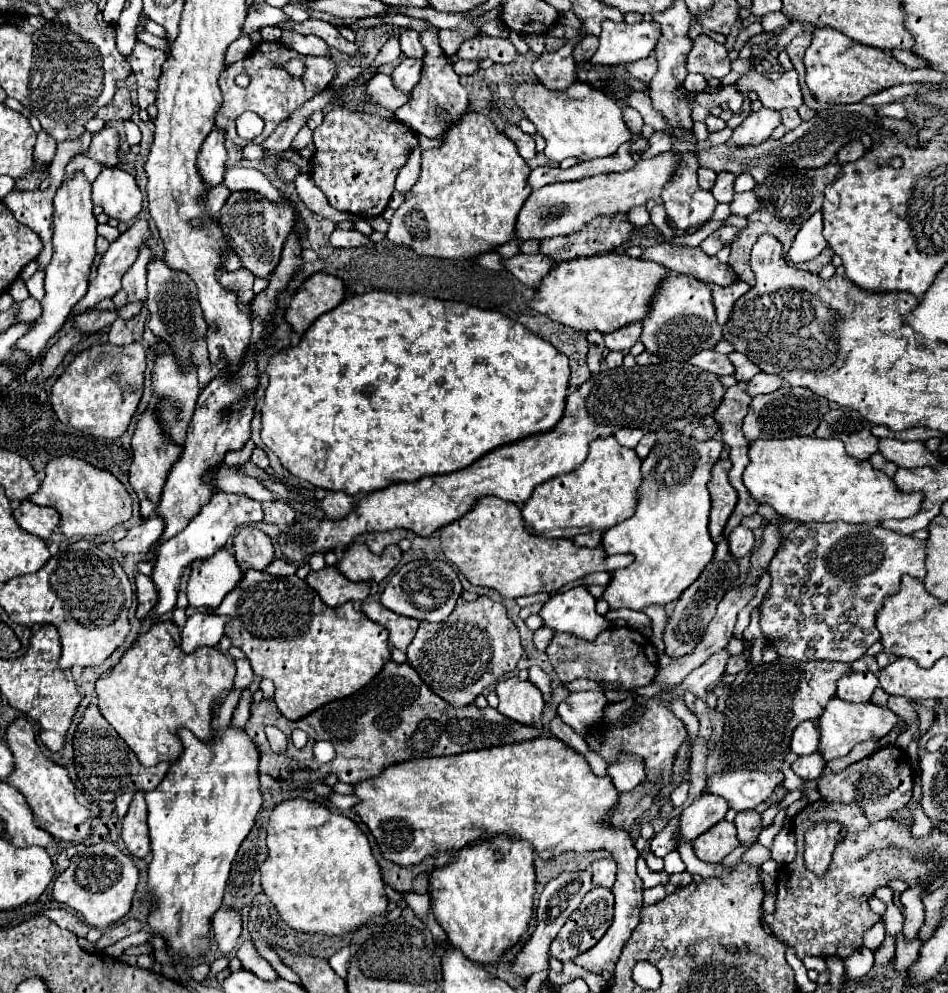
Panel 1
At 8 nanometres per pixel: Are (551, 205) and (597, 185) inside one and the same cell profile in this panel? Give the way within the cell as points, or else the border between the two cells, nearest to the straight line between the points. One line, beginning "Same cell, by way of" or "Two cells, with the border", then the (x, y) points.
Same cell, by way of (573, 191)

